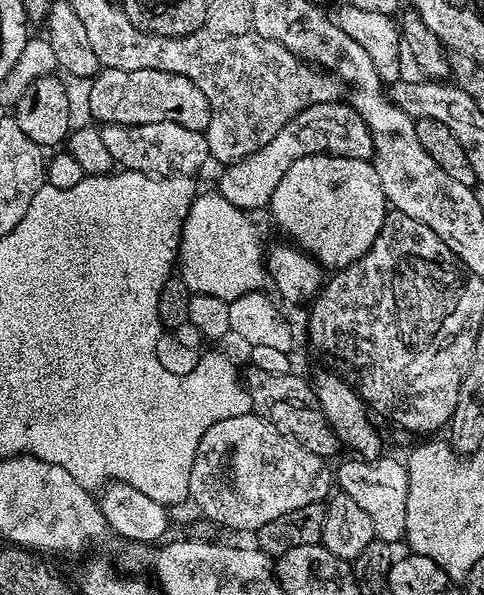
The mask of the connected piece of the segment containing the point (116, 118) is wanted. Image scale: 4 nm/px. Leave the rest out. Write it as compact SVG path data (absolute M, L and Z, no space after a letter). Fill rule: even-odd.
M105 67L87 84L88 111L97 124L150 125L158 121L174 121L186 129L207 132L210 105L202 89L178 73L158 69L114 69Z

